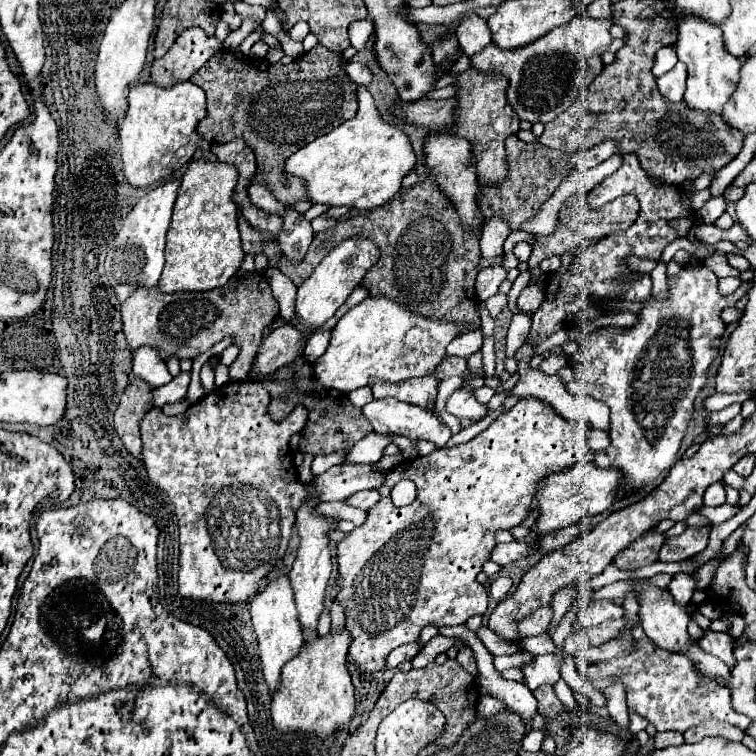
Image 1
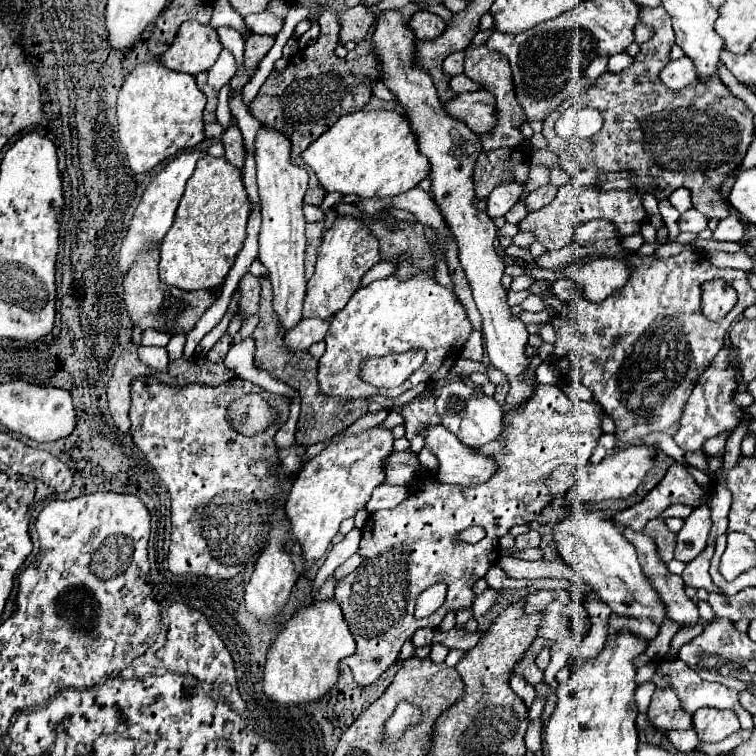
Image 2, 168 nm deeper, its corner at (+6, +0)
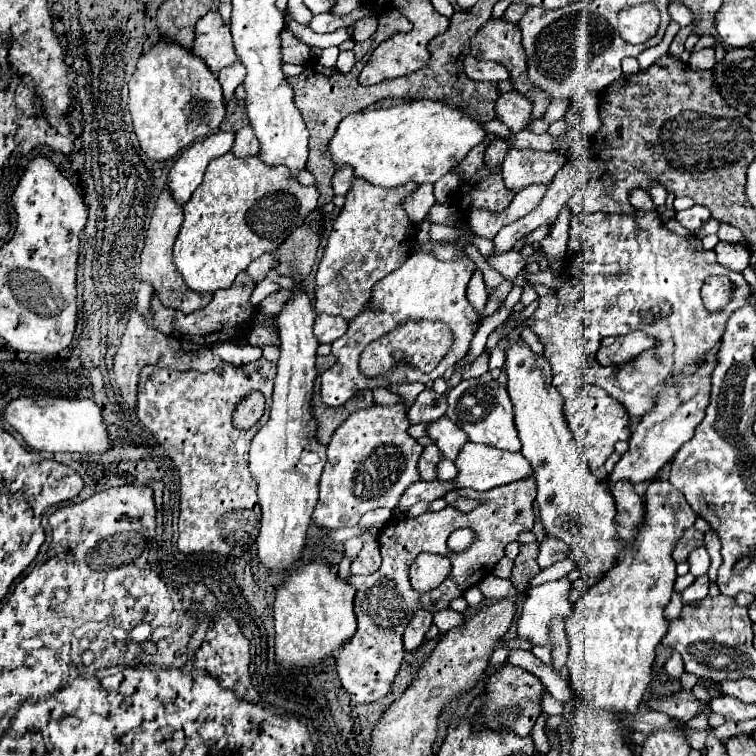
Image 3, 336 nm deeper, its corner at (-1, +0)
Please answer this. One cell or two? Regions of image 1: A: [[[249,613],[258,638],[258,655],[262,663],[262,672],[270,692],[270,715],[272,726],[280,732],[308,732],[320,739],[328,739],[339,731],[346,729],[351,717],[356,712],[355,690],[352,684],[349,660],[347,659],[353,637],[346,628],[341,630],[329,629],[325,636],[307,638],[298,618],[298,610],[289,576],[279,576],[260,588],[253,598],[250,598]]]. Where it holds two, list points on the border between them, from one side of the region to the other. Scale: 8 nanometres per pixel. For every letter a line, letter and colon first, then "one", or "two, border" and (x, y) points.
A: two, border (307, 638), (298, 652), (280, 668), (280, 681), (272, 693)

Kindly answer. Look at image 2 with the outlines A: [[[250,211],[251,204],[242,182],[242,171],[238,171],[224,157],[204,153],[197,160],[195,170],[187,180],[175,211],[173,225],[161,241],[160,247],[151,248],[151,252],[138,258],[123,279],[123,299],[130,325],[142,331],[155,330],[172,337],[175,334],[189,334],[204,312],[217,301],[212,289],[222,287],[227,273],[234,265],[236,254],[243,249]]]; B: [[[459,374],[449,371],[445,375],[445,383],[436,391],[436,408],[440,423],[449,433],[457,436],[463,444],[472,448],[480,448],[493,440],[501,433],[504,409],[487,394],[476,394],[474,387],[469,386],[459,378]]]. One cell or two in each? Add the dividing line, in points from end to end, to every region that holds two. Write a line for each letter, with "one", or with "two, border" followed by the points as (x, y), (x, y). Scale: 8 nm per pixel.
A: two, border (159, 248), (157, 272), (158, 277), (162, 281), (180, 289), (204, 288), (211, 290)
B: one

